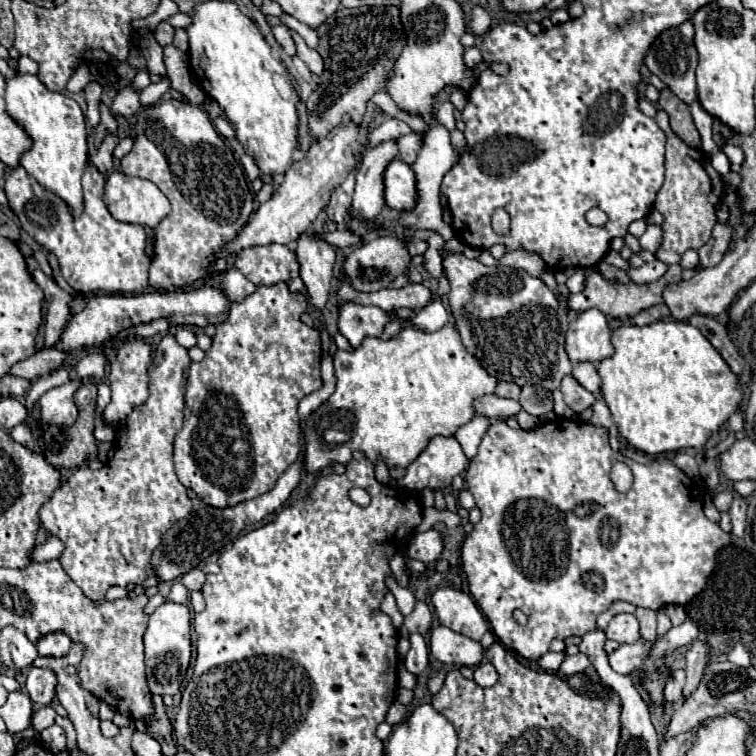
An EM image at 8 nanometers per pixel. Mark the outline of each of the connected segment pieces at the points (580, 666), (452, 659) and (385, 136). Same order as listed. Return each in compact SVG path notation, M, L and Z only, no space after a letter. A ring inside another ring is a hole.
M577 654L577 656L565 656L565 660L561 662L561 666L559 666L559 674L561 676L573 676L573 674L581 674L581 672L585 672L587 668L591 666L591 660L589 660L589 656L585 656L585 654Z
M437 626L431 630L431 654L443 664L473 668L483 660L483 646L447 626Z
M387 118L383 124L379 124L371 136L369 136L369 146L377 146L377 142L383 142L383 140L389 140L389 138L399 138L403 134L409 134L411 128L401 122L401 120L395 120L395 118Z

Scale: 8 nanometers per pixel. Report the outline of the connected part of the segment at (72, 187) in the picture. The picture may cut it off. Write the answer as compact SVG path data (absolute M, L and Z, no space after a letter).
M17 74L7 80L7 110L9 114L29 132L33 146L21 156L21 166L49 192L57 194L71 208L73 218L79 218L83 212L83 188L81 176L89 162L87 148L87 130L85 116L79 104L59 92L51 92L43 86L37 76Z

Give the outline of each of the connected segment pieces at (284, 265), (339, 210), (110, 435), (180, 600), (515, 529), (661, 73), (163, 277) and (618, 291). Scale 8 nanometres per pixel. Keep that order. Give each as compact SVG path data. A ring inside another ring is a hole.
M283 244L251 246L237 252L235 268L257 286L273 286L299 276L299 262L293 250Z
M355 168L355 170L345 178L345 182L331 194L331 202L329 202L329 206L325 208L327 216L329 216L333 222L337 222L337 224L345 222L345 216L347 216L349 210L351 210L351 196L353 196L353 188L355 188L355 172L357 172L357 168Z
M97 424L95 426L95 438L101 442L113 442L115 440L115 430L111 426L105 424Z
M175 581L170 589L168 600L171 600L171 602L177 602L177 604L185 604L187 598L189 598L187 588L185 588L180 581Z
M557 418L535 430L521 430L521 428L513 430L503 420L497 420L483 436L477 456L469 462L469 468L465 472L465 486L473 494L475 504L481 510L481 520L475 524L473 532L465 538L463 550L461 550L463 570L469 580L469 592L481 606L481 610L487 616L491 630L499 638L499 642L527 660L537 660L539 656L543 656L549 650L549 642L553 638L565 640L569 636L585 636L587 632L591 632L595 628L597 616L601 612L605 612L615 600L625 600L635 606L643 606L643 608L651 608L651 610L659 610L661 606L667 606L667 604L679 604L679 606L689 604L705 588L707 578L711 576L713 568L715 568L717 552L731 540L731 534L723 532L717 522L711 522L703 514L703 502L693 486L693 480L683 470L679 470L671 458L655 458L651 464L639 464L639 462L625 458L619 452L611 450L609 438L607 438L607 428L591 426L591 424L577 422L577 420ZM615 462L625 462L633 470L633 478L635 478L633 488L625 494L617 492L609 478L611 466ZM569 526L573 526L573 560L571 560L571 544L569 544ZM517 608L527 616L525 626L519 626L513 618L513 610L517 610Z
M683 22L679 26L663 30L651 44L647 56L645 56L647 68L657 74L665 86L671 88L671 92L683 100L685 104L691 104L697 98L697 88L695 88L695 66L697 66L697 50L693 44L693 24Z
M163 100L157 106L141 108L137 114L137 138L131 152L121 160L121 168L129 176L147 178L159 186L169 198L171 212L155 226L155 252L149 270L149 286L153 290L177 290L209 276L217 252L231 242L247 224L253 212L253 196L249 192L243 170L237 166L233 152L215 132L205 110L179 100Z
M671 264L669 270L665 272L665 276L659 278L657 282L653 282L653 284L613 286L613 282L605 282L605 278L601 278L601 274L587 272L587 276L585 276L585 288L579 294L571 294L569 300L567 300L567 304L575 312L583 312L583 310L589 310L589 308L597 308L603 314L613 316L613 318L631 318L637 312L641 312L641 310L645 310L645 308L649 308L653 304L661 304L663 302L663 288L667 284L673 284L673 282L679 282L679 280L681 280L681 266L679 264Z

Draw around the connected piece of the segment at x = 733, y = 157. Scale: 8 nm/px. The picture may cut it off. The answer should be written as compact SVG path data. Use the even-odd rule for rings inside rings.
M725 144L721 150L727 154L727 158L731 160L731 164L741 164L741 162L743 162L743 150L741 150L739 146Z

